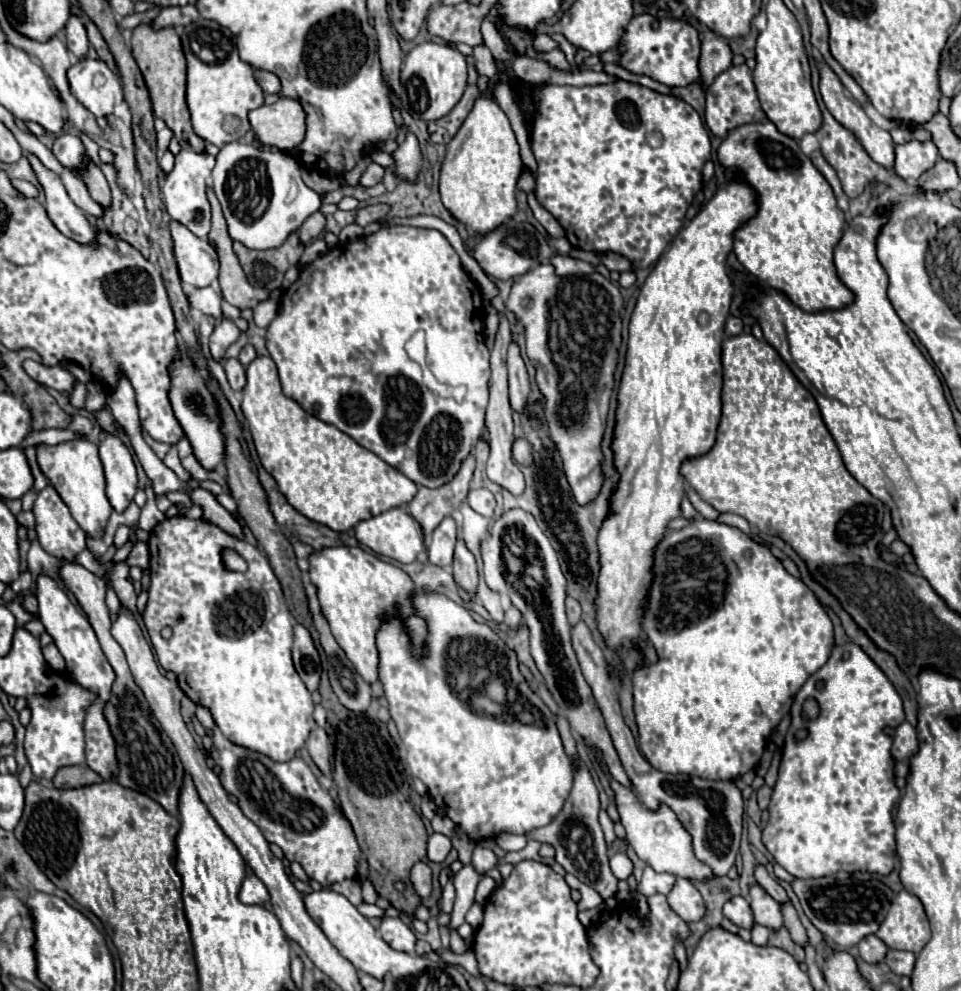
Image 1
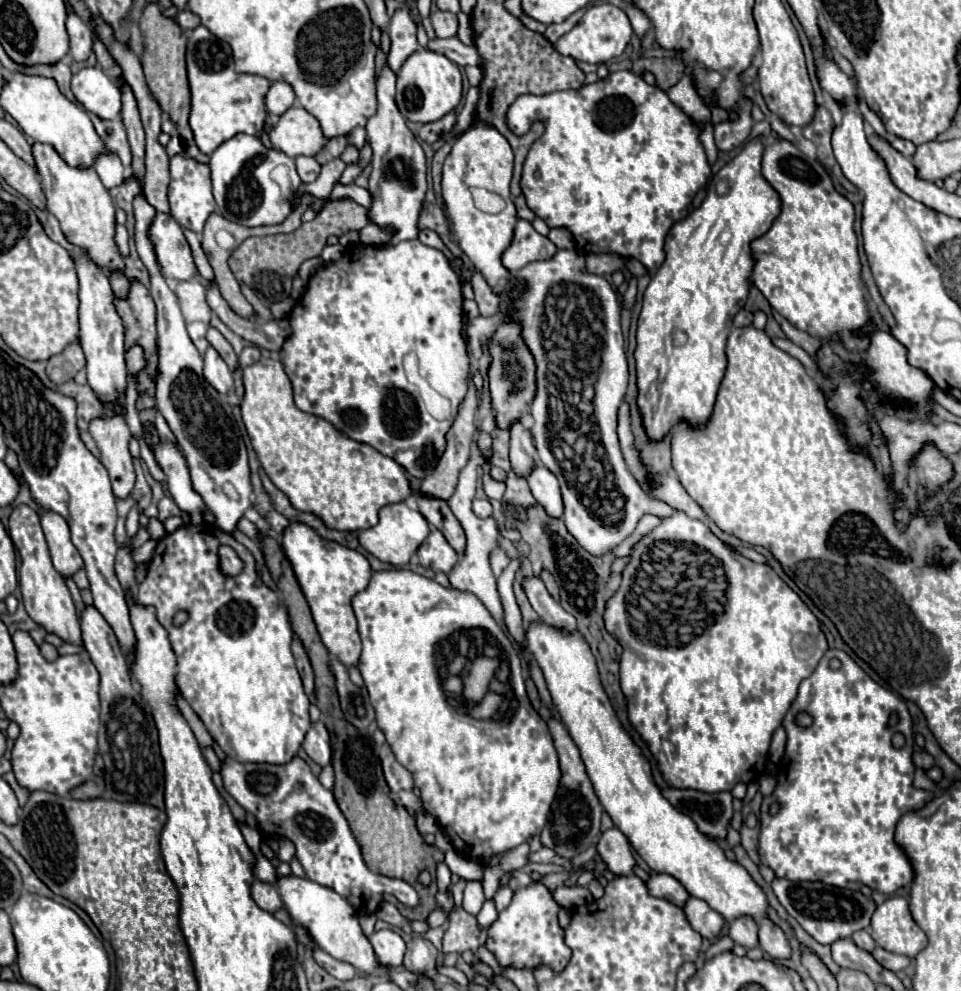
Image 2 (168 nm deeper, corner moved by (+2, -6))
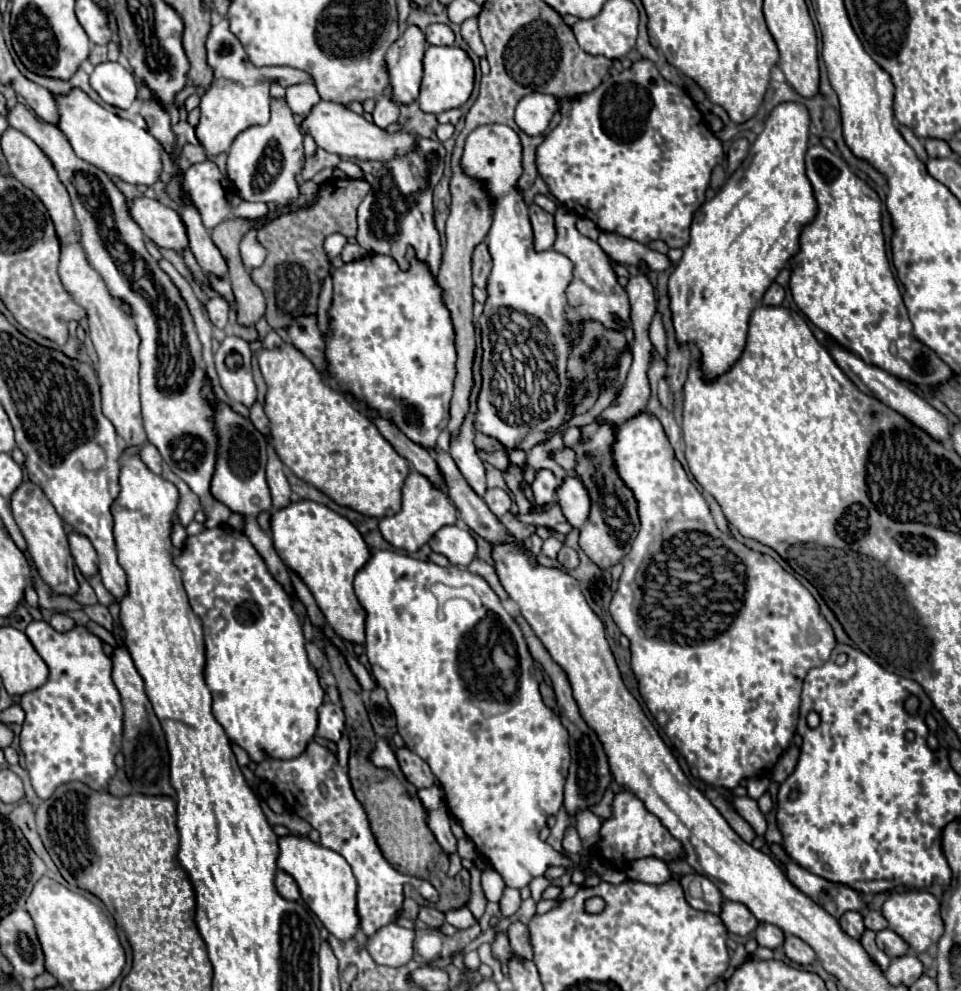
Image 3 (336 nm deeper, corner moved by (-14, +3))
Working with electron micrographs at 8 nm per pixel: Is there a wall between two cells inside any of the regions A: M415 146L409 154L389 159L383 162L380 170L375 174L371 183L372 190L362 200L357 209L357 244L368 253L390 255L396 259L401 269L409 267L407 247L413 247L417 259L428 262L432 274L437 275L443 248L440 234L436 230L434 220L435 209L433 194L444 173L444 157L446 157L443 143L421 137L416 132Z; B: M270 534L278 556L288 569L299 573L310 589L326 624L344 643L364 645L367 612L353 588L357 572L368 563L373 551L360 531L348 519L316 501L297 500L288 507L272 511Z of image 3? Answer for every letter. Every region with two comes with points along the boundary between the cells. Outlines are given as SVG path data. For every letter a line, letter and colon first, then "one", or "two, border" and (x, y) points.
A: one
B: one

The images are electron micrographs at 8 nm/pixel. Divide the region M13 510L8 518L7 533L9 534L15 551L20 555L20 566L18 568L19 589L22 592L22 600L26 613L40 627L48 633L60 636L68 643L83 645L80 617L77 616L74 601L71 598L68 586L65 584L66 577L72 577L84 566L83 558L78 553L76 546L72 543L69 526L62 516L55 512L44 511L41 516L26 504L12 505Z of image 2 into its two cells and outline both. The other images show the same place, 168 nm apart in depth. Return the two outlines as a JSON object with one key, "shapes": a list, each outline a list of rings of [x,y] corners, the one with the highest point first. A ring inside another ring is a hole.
{"shapes":[[[[26,504],[12,506],[7,533],[22,560],[18,568],[18,577],[26,613],[48,633],[60,636],[65,642],[83,645],[80,617],[77,616],[74,601],[65,584],[65,577],[54,569],[48,543],[42,531],[41,516]]],[[[44,511],[41,514],[41,526],[54,569],[65,578],[72,577],[84,564],[82,556],[72,543],[68,524],[55,512]]]]}

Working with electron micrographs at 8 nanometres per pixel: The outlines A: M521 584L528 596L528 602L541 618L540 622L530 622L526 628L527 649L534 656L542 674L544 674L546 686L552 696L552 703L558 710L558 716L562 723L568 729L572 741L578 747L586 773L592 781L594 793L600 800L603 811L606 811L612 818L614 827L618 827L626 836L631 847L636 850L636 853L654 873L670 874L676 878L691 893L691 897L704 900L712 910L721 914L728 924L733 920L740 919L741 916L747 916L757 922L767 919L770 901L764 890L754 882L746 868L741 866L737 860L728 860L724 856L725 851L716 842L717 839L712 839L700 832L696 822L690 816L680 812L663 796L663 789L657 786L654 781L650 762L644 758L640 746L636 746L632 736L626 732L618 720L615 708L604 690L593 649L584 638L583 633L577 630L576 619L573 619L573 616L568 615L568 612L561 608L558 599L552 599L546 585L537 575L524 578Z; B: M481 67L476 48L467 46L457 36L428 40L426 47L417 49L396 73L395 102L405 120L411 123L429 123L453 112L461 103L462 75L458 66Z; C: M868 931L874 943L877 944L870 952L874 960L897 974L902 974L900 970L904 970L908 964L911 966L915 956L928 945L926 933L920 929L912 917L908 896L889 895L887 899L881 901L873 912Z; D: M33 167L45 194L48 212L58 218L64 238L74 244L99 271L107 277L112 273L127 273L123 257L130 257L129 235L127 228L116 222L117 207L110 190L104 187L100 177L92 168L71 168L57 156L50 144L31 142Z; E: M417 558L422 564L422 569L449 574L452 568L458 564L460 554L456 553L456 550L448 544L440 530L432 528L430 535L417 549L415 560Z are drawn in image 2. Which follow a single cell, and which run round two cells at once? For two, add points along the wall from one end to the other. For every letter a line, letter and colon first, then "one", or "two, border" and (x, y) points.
A: two, border (541, 620), (548, 624), (558, 624), (576, 629)
B: two, border (424, 47), (445, 55), (458, 65)
C: two, border (877, 946), (879, 945), (889, 951), (900, 953), (910, 961)
D: two, border (117, 224), (115, 226), (114, 240), (119, 252), (123, 256)
E: one

